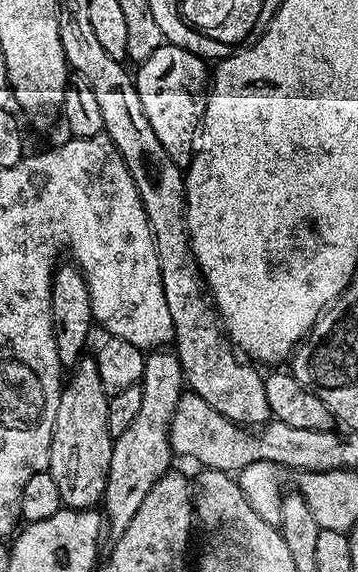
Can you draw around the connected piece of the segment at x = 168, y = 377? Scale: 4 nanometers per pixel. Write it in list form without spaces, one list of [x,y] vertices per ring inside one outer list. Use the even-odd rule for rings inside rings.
[[[149,351],[144,357],[144,369],[139,386],[142,390],[142,406],[138,410],[138,415],[112,442],[110,470],[102,501],[102,528],[107,539],[109,536],[109,541],[112,542],[126,534],[126,526],[130,526],[134,514],[138,514],[138,506],[142,506],[146,494],[150,494],[154,482],[169,475],[171,468],[168,467],[171,466],[172,460],[174,461],[168,431],[178,402],[186,391],[182,366],[175,351]]]

